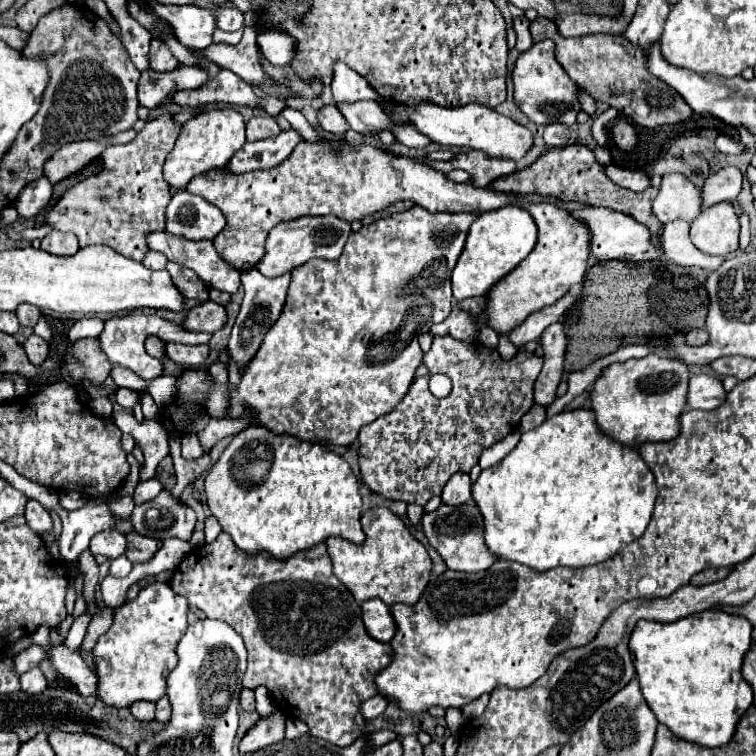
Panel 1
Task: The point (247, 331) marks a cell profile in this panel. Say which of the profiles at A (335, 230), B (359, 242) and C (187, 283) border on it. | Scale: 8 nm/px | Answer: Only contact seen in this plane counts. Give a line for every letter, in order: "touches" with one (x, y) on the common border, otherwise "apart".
A: touches (268, 276)
B: touches (273, 323)
C: apart

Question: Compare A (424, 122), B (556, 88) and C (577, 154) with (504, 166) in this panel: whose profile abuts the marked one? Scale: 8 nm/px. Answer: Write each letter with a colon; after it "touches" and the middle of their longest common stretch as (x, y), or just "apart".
A: touches (489, 154)
B: apart
C: touches (502, 175)

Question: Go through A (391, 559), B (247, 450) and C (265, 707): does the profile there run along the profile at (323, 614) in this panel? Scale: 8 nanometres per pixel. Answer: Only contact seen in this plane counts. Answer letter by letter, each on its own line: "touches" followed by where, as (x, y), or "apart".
A: touches (337, 577)
B: touches (266, 550)
C: touches (269, 693)

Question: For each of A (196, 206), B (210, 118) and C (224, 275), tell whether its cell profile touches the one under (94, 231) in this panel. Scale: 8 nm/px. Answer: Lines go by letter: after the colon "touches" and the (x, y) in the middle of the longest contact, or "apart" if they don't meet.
A: touches (166, 210)
B: touches (167, 157)
C: touches (147, 237)

